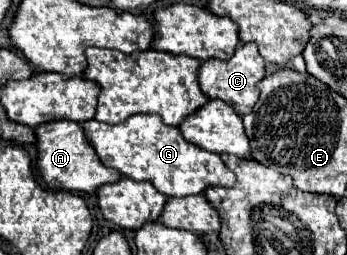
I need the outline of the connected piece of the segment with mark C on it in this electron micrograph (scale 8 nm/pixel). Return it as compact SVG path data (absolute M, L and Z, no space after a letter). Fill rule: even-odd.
M241 43L235 51L235 55L229 61L219 61L219 59L209 59L203 61L199 67L199 85L201 89L213 97L221 99L225 103L231 103L239 115L247 115L253 105L259 99L259 81L265 77L265 61L257 51L255 43Z

